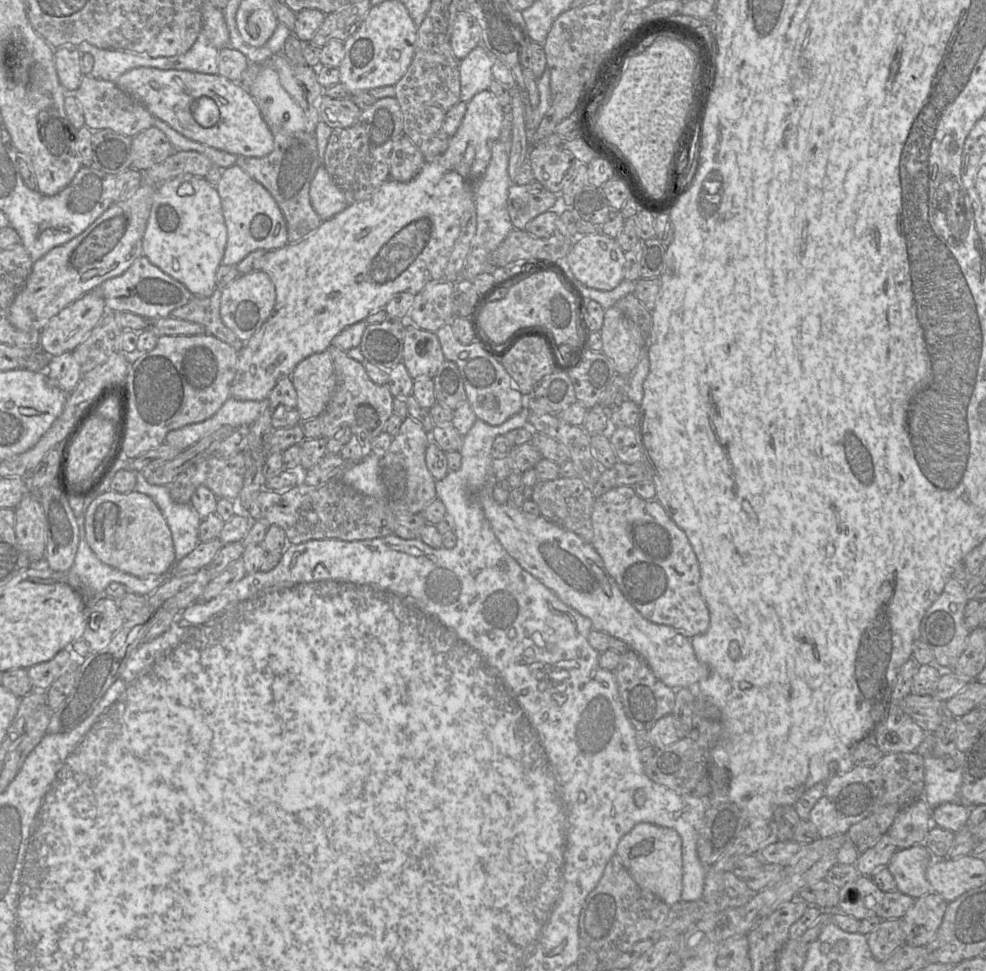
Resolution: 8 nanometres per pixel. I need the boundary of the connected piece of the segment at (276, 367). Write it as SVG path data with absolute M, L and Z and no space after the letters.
M484 90L476 94L468 103L467 111L457 132L450 137L447 150L437 159L425 162L419 174L409 182L398 182L387 179L379 186L367 199L349 204L343 211L335 216L322 220L322 223L312 233L298 242L287 243L285 246L267 251L262 258L262 268L275 286L276 301L272 314L262 327L245 342L238 351L237 371L230 388L230 397L239 400L266 401L267 398L282 377L291 377L295 367L299 362L310 355L320 353L329 348L332 340L342 330L359 321L365 320L370 314L385 309L388 301L399 292L411 292L416 295L428 283L444 278L449 257L454 244L460 234L462 200L466 197L473 197L473 186L481 178L487 169L491 159L492 147L499 140L501 127L504 120L504 112L498 98L489 90Z

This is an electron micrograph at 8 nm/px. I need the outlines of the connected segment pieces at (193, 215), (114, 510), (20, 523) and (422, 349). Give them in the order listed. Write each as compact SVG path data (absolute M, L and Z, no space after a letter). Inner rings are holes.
M193 174L180 175L157 185L143 236L143 255L151 263L184 284L194 296L209 297L217 288L216 272L222 264L226 243L227 227L216 186L210 184L204 177ZM184 182L192 185L194 189L192 195L178 194L178 188Z
M135 490L97 495L85 513L86 540L105 564L136 577L165 573L175 559L169 526L154 500Z
M28 492L14 511L15 533L20 548L32 562L44 560L47 520L40 502Z
M408 323L404 333L402 363L414 380L420 376L433 378L445 361L439 339L435 332Z

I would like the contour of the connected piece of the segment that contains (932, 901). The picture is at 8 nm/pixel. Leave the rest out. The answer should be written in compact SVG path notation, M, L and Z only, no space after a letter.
M935 892L915 899L901 918L905 944L925 947L931 942L942 923L947 905L948 902Z

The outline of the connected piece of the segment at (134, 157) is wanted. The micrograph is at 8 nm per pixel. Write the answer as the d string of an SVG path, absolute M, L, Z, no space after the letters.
M156 126L132 137L131 168L145 172L174 153L168 137Z

